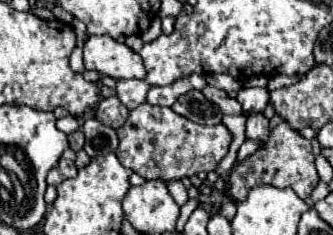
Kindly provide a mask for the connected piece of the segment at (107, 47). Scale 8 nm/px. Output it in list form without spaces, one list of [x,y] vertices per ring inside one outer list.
[[[110,35],[90,37],[84,45],[84,65],[86,69],[94,69],[102,75],[110,75],[114,79],[142,79],[146,77],[146,69],[142,57],[132,51],[126,43],[112,39]]]

